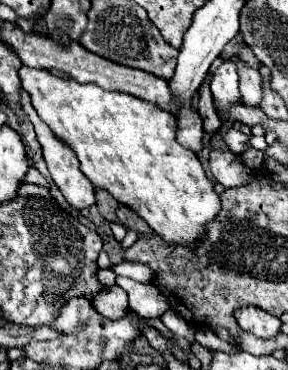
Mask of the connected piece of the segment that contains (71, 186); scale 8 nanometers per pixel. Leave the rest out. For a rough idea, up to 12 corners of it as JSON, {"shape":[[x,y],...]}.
{"shape":[[23,89],[21,104],[55,185],[75,209],[95,203],[75,151],[37,117]]}

